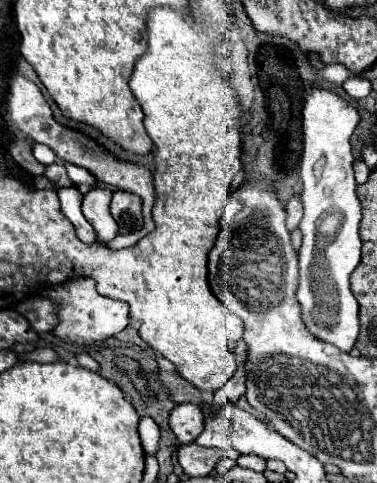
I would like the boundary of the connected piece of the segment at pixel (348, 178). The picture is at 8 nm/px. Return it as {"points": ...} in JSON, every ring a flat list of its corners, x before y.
{"points":[[309,85,303,103,303,243,299,249,299,289,297,299,303,307,307,329,341,351,349,353,359,335,359,303,349,289,349,275,361,257,359,221,361,203,355,195,351,135,359,123,359,111,337,93]]}

